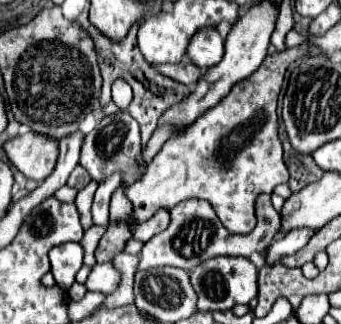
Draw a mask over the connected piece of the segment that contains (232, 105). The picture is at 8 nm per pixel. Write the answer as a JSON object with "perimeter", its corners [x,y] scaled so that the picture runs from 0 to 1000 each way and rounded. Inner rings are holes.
{"perimeter":[[[894,130],[871,148],[783,173],[771,185],[765,210],[754,222],[742,222],[730,241],[695,253],[677,272],[677,284],[625,340],[607,340],[589,364],[578,364],[578,377],[566,377],[566,389],[554,389],[554,401],[537,401],[531,414],[513,414],[507,426],[496,426],[478,444],[472,469],[443,494],[419,549],[408,562],[372,574],[372,586],[367,586],[367,605],[396,636],[390,667],[419,685],[437,667],[449,667],[466,642],[501,648],[531,617],[595,611],[595,617],[619,623],[625,648],[636,654],[654,698],[677,722],[730,722],[748,704],[748,617],[754,617],[754,605],[795,599],[812,568],[830,568],[848,556],[848,531],[842,531],[842,512],[830,500],[824,432],[812,420],[812,346],[806,340],[812,340],[815,296],[842,204],[871,179],[906,179],[912,142],[918,142],[912,130]]]}

